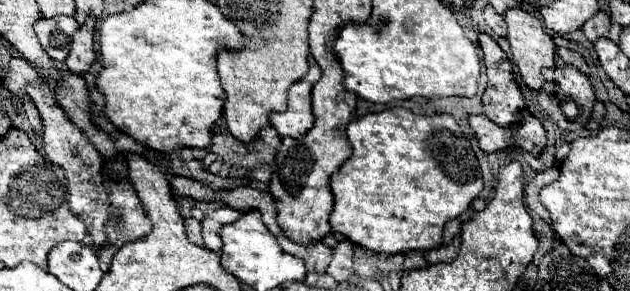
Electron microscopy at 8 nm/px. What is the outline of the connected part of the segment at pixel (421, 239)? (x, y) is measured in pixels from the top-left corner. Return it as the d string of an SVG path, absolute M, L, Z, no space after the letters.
M387 108L385 112L367 114L347 124L347 138L353 154L341 168L331 174L329 184L333 192L333 212L329 224L333 232L347 240L383 254L397 254L407 250L433 250L443 240L445 222L469 210L473 198L483 190L477 156L463 136L459 124L449 114L417 116L405 108Z

